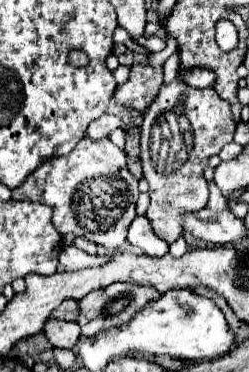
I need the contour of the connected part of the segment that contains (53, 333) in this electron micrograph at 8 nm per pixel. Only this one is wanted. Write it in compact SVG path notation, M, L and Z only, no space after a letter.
M47 321L43 329L53 349L73 349L81 337L81 329L75 321Z

